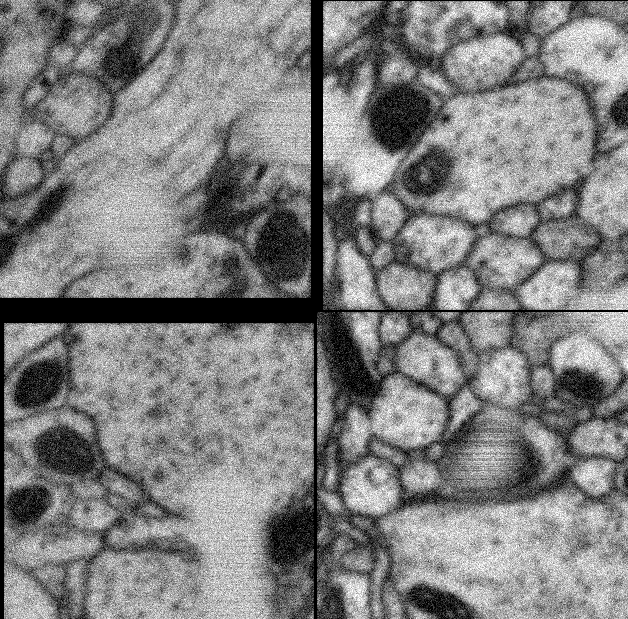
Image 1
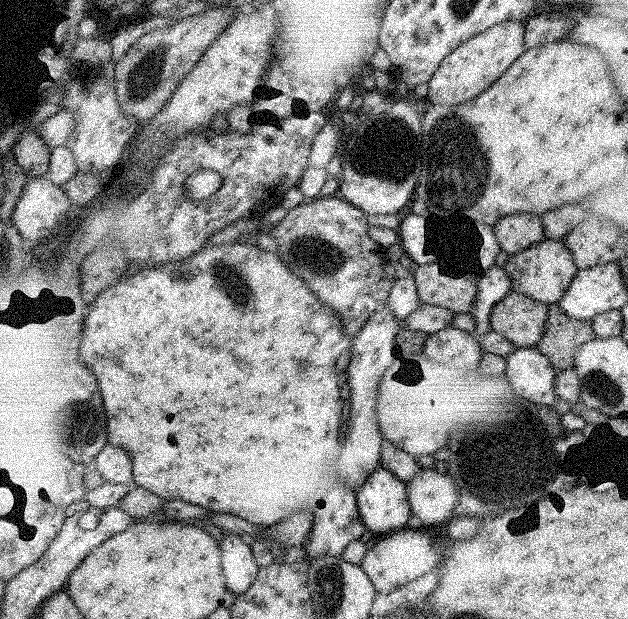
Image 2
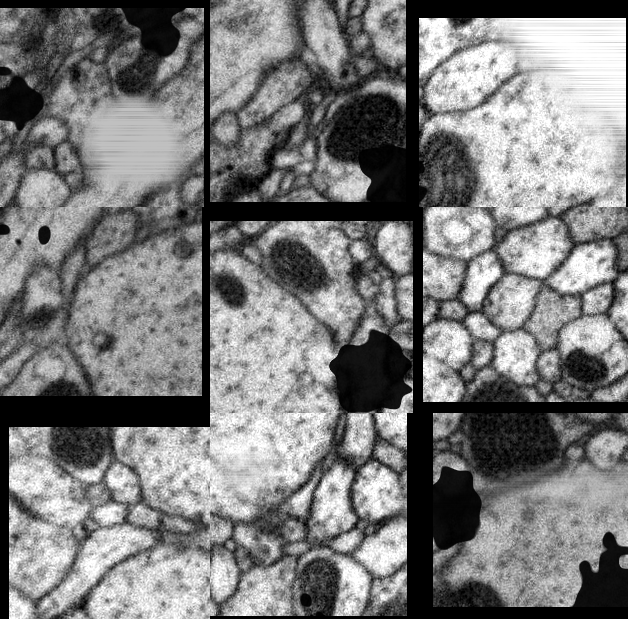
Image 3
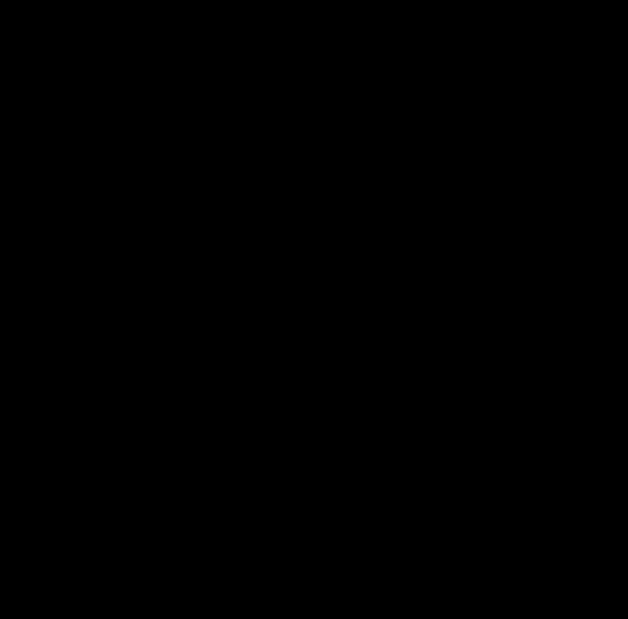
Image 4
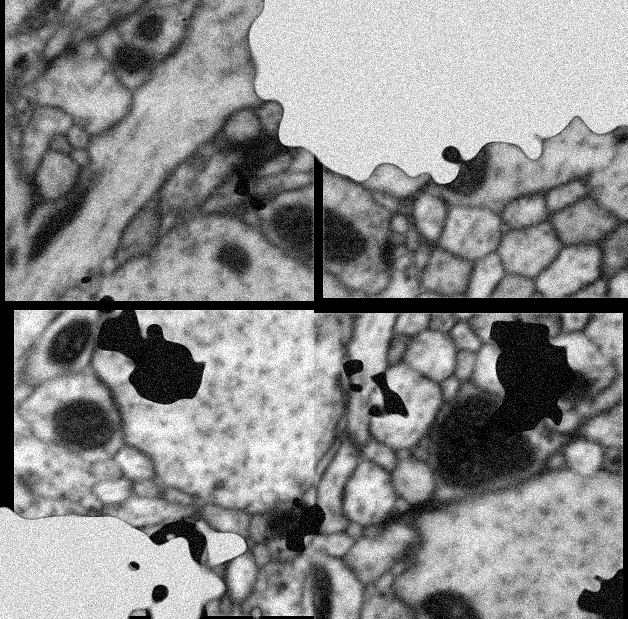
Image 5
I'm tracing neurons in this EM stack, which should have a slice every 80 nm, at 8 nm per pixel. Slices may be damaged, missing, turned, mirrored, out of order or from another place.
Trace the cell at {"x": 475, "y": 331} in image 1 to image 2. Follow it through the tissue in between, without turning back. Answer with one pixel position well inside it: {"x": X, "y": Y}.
{"x": 521, "y": 321}

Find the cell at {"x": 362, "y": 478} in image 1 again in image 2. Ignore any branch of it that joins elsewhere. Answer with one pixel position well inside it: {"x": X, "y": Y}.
{"x": 384, "y": 504}

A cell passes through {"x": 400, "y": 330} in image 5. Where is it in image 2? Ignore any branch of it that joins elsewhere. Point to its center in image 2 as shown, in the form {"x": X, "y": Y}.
{"x": 431, "y": 319}

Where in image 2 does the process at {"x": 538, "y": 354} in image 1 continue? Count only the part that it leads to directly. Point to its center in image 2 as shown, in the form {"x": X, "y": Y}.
{"x": 566, "y": 333}

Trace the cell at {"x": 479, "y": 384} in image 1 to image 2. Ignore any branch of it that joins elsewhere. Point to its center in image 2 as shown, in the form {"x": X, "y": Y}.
{"x": 533, "y": 376}

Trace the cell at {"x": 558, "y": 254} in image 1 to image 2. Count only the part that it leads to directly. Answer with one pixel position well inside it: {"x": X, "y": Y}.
{"x": 598, "y": 241}

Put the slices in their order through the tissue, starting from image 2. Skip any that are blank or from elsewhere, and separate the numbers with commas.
2, 3, 5, 1

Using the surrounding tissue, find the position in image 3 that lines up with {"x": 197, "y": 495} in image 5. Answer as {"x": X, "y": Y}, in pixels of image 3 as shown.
{"x": 184, "y": 518}

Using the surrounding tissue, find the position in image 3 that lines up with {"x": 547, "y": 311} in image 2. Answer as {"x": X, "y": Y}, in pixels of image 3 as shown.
{"x": 541, "y": 287}

